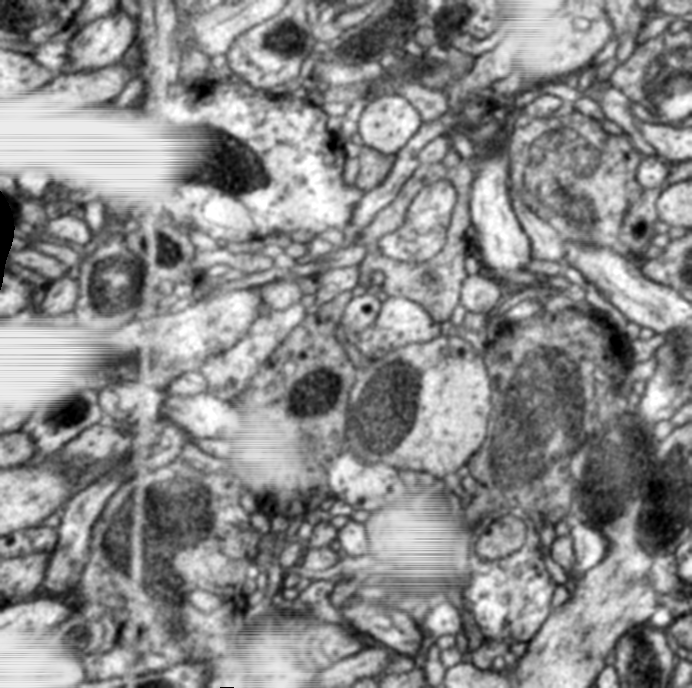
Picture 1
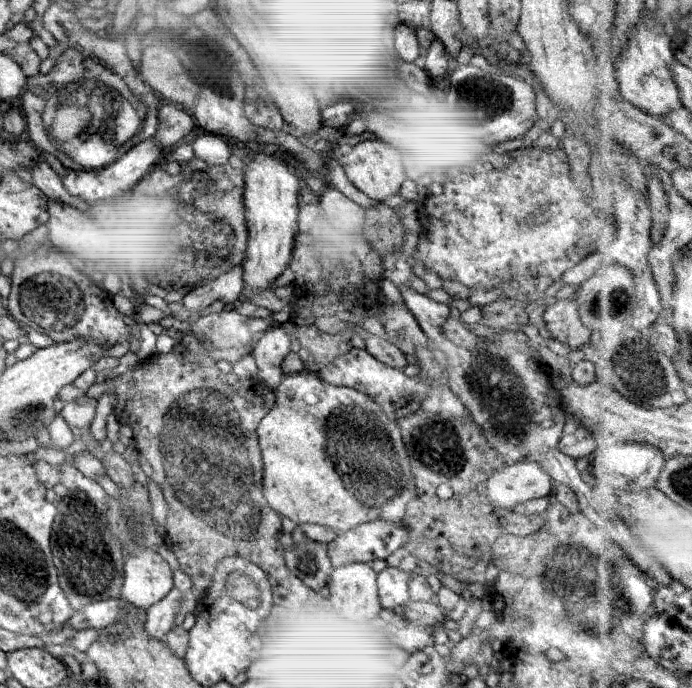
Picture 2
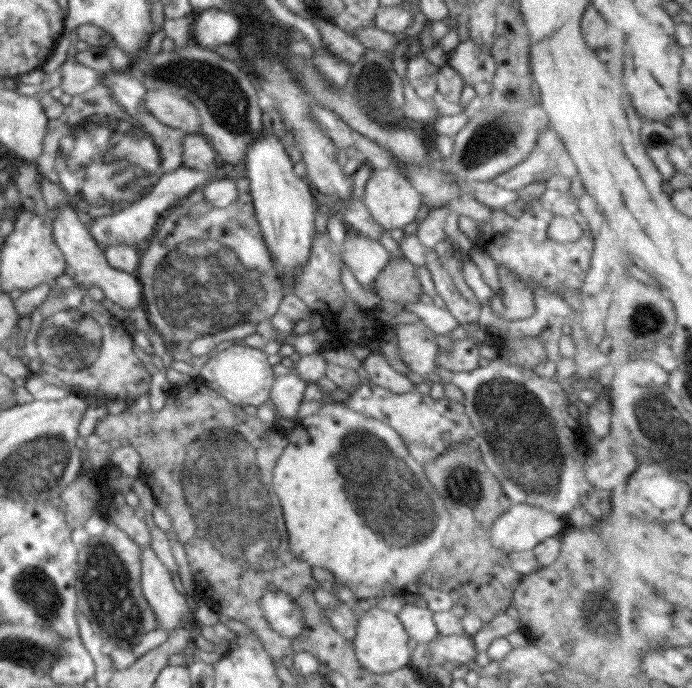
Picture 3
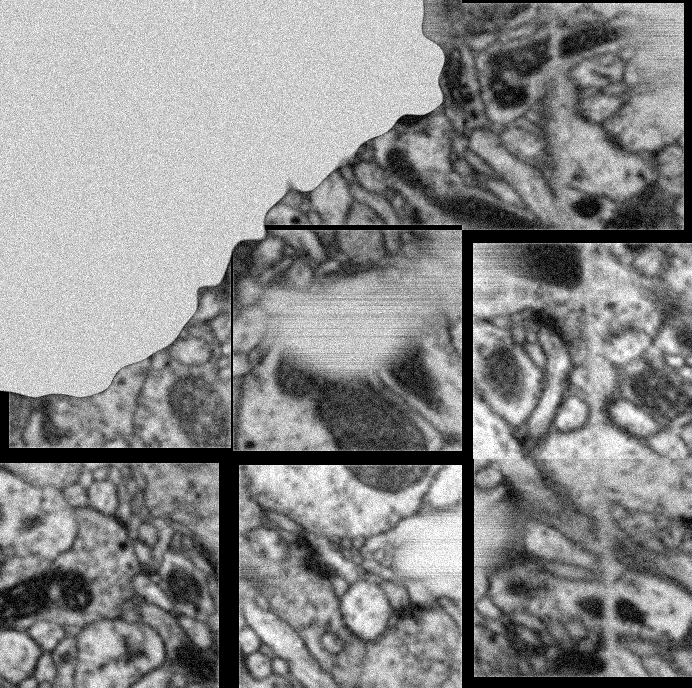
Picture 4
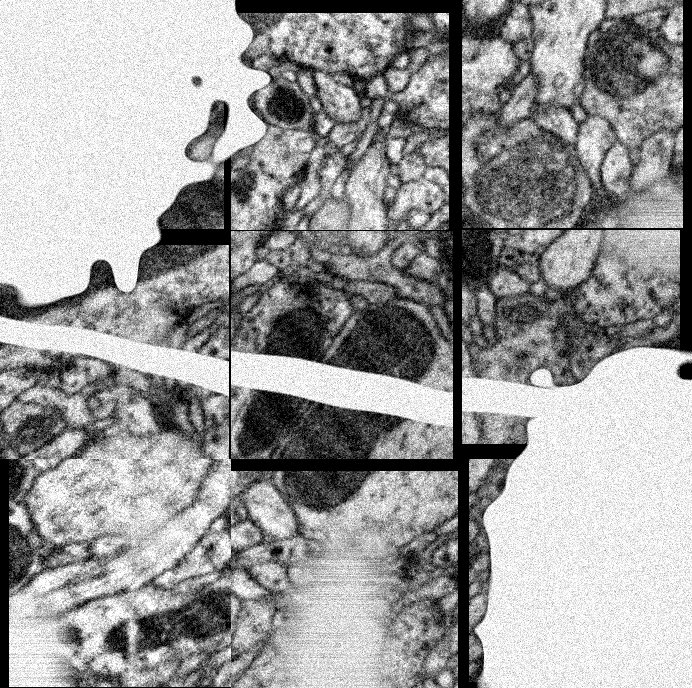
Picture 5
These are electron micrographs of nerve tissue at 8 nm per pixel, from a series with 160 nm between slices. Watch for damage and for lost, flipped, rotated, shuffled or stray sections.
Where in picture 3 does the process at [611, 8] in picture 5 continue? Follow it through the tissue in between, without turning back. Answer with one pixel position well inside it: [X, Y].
[178, 114]

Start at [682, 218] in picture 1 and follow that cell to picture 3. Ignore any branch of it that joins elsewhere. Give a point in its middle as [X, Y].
[84, 263]

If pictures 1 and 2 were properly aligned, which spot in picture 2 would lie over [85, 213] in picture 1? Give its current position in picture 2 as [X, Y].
[670, 277]

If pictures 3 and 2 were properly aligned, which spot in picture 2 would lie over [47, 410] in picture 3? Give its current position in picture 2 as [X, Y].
[31, 372]

